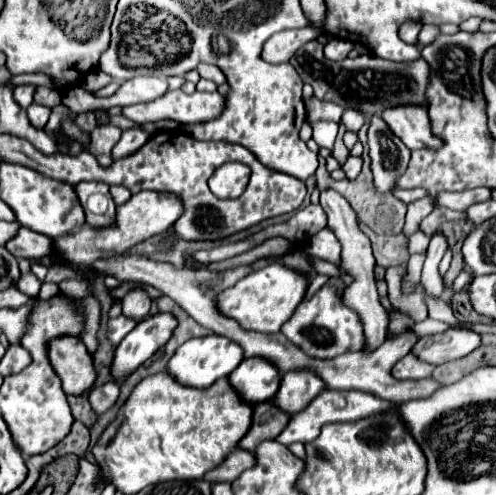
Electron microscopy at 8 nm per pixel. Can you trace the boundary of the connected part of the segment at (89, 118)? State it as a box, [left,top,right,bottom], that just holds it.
[75,112,97,133]

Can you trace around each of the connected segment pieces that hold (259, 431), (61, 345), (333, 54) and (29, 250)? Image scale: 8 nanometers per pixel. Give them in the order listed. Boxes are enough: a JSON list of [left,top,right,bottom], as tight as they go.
[[238,400,290,452],[48,336,96,396],[324,38,354,60],[6,228,52,260]]

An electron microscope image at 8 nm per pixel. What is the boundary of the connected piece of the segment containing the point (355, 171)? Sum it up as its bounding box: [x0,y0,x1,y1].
[342,156,362,178]

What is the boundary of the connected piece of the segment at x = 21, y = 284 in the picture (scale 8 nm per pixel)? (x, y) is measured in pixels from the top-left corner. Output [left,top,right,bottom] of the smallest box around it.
[17,272,41,297]

